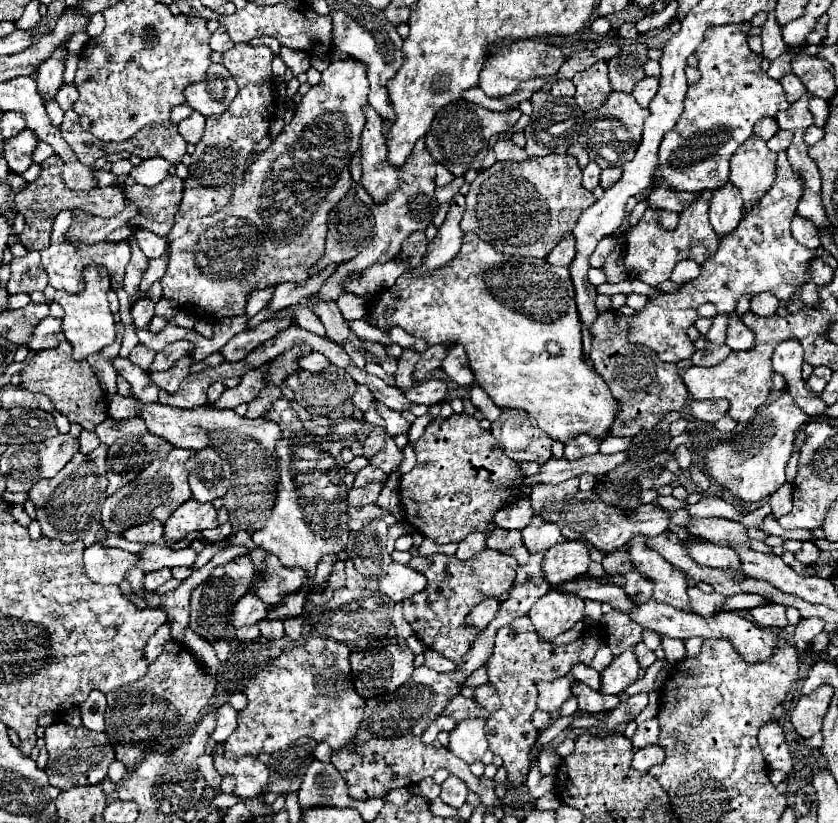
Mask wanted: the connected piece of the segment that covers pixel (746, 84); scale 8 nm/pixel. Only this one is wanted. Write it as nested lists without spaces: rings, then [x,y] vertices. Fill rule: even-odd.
[[[724,24],[710,26],[704,34],[702,44],[696,50],[700,80],[692,84],[684,98],[684,112],[680,114],[676,126],[664,136],[660,144],[660,166],[656,178],[664,178],[676,190],[700,192],[704,188],[720,188],[728,182],[730,176],[730,158],[732,154],[752,136],[752,126],[764,116],[776,116],[776,112],[786,110],[790,102],[784,98],[784,90],[778,80],[772,80],[760,70],[762,56],[752,52],[748,46],[748,32],[752,24]]]

